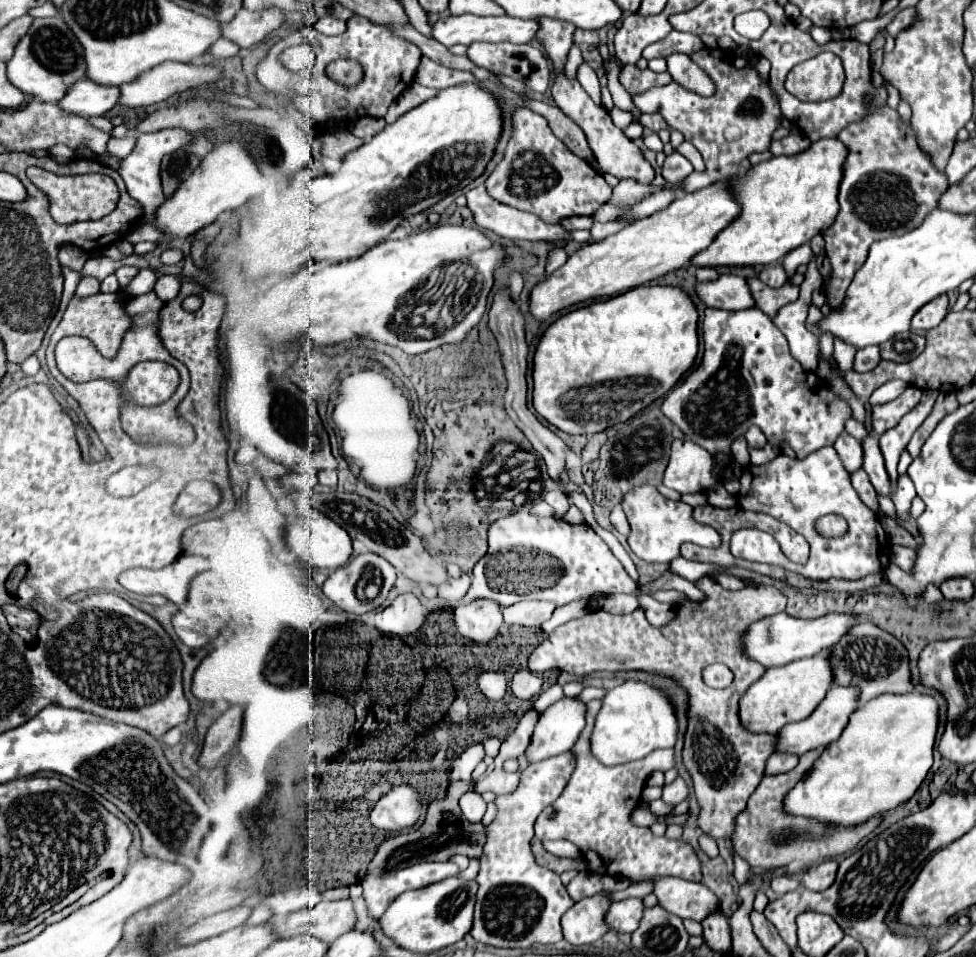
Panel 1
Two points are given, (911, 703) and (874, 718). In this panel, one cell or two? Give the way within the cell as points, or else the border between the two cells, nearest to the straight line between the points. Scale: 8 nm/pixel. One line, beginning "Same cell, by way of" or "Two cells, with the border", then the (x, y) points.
Same cell, by way of (892, 708)

